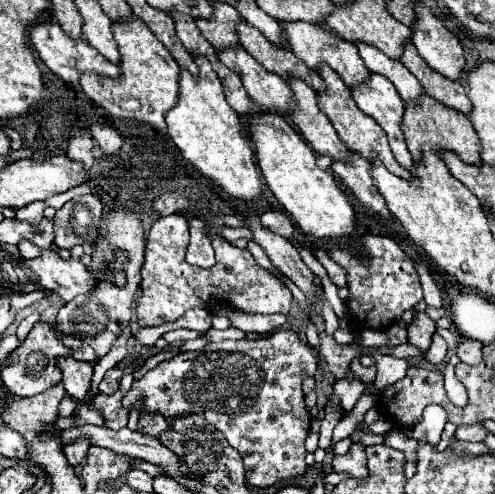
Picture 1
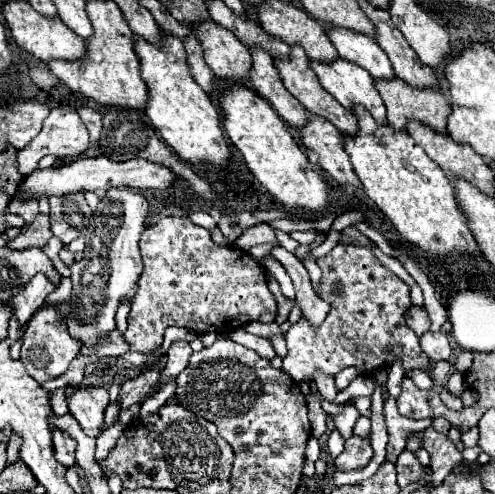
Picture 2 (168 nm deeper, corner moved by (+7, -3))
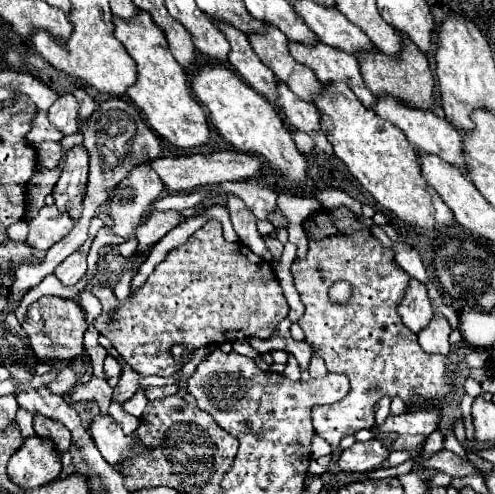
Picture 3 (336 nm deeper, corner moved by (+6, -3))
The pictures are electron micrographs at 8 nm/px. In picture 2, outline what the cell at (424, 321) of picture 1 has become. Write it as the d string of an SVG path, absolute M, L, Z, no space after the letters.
M412 305L412 307L406 311L406 325L408 325L418 337L424 335L424 333L430 329L430 319L428 319L426 309Z

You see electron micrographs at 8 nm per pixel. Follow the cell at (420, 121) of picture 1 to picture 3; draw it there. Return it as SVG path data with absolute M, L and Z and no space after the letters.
M403 37L403 51L397 59L391 59L391 57L377 51L373 55L361 55L359 67L361 67L361 75L363 75L365 85L371 89L373 95L391 95L391 97L401 99L411 109L433 111L433 107L435 107L433 73L429 69L427 57L421 51L417 51L417 47L407 37Z

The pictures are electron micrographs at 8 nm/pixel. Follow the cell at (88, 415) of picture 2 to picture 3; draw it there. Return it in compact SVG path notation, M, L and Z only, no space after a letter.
M95 415L89 423L89 431L93 435L95 445L99 447L105 461L111 465L119 465L121 459L127 457L129 449L133 447L137 453L143 453L143 445L135 441L135 437L123 435L119 423L111 415Z

